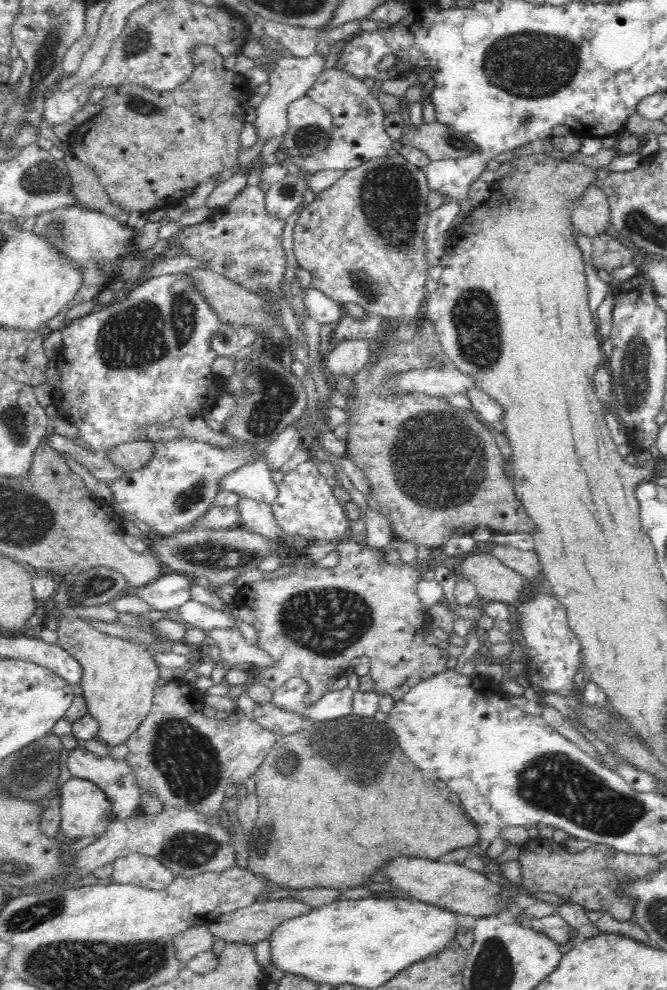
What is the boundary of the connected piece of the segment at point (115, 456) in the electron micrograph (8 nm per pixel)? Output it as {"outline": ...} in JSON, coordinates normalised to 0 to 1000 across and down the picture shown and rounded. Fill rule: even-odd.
{"outline":[[[204,444],[163,456],[162,463],[174,471],[180,470],[189,477],[205,476],[216,473],[235,457],[232,445]]]}

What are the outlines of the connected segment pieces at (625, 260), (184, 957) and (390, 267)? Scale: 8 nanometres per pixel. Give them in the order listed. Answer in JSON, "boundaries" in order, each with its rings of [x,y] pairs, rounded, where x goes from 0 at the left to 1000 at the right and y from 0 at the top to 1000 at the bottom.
{"boundaries":[[[[907,235],[888,241],[886,267],[895,271],[895,275],[921,275],[924,271],[933,271],[949,267],[948,254],[931,246],[919,237]]],[[[294,933],[261,944],[258,956],[268,974],[279,976],[297,963],[318,958],[322,947],[310,939],[310,934]]],[[[597,154],[595,158],[576,158],[576,160],[564,160],[519,173],[519,176],[504,183],[495,190],[472,196],[469,202],[463,204],[450,215],[439,237],[439,256],[442,261],[456,273],[466,275],[466,288],[474,292],[480,292],[487,299],[498,301],[504,306],[514,310],[520,306],[540,308],[549,316],[568,318],[571,321],[583,321],[591,326],[610,324],[625,324],[631,321],[630,311],[639,306],[640,294],[637,292],[639,283],[639,260],[636,252],[636,236],[639,236],[639,226],[642,224],[642,198],[645,190],[639,180],[639,172],[616,166],[606,161]]]]}

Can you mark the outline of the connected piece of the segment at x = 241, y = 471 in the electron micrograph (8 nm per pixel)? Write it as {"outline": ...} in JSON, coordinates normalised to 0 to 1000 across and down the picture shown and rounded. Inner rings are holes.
{"outline":[[[390,460],[384,467],[366,469],[333,481],[327,486],[327,495],[348,496],[360,502],[406,509],[415,500],[415,490],[408,485],[409,476],[399,463]]]}

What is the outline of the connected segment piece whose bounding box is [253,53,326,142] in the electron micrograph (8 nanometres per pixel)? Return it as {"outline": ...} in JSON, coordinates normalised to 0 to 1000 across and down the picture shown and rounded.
{"outline":[[[430,54],[423,58],[423,61],[414,63],[414,67],[402,73],[405,90],[388,107],[384,108],[385,117],[379,126],[387,141],[402,143],[408,139],[426,135],[432,129],[430,111],[433,105],[462,95],[463,89],[472,84],[486,69],[489,69],[489,57],[475,54],[453,59]]]}

